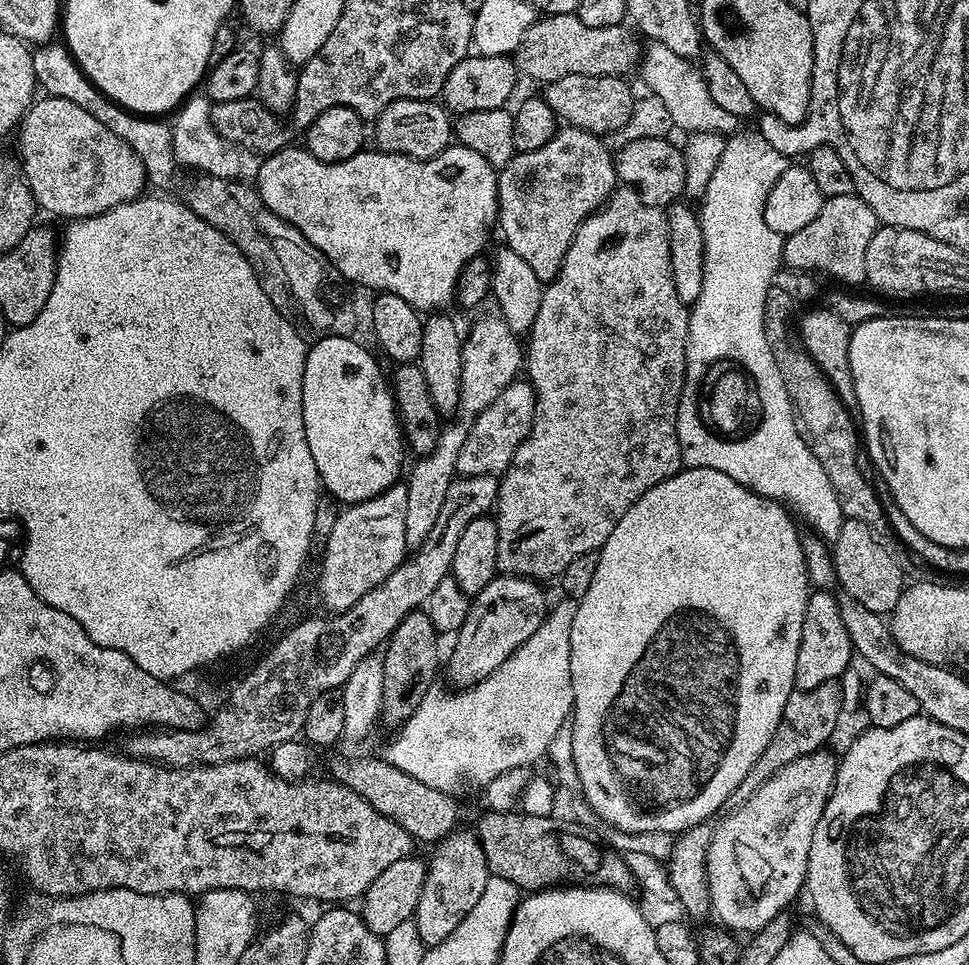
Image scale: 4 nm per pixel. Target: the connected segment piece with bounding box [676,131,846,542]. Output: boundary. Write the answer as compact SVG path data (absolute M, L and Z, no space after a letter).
M755 131L742 132L729 135L725 139L722 156L718 158L718 166L714 166L714 176L707 183L704 195L698 204L698 215L704 239L704 277L702 278L702 294L698 294L695 304L691 305L688 313L686 370L684 371L682 394L676 411L676 433L678 434L680 459L689 468L718 470L722 474L734 478L734 482L738 482L744 488L749 488L751 492L757 492L760 496L771 496L773 500L783 502L801 521L804 519L812 527L809 529L821 540L831 542L838 538L838 530L842 530L846 518L842 514L842 506L838 506L838 494L834 494L834 486L830 486L830 478L826 478L826 470L822 470L822 462L818 462L818 458L814 458L814 454L810 454L810 446L806 446L806 442L802 442L802 438L798 434L798 426L794 426L792 403L786 394L782 374L778 374L778 362L774 362L774 354L770 354L770 342L766 342L766 326L764 325L766 290L774 282L775 276L772 275L782 268L785 241L785 237L779 236L777 232L770 230L770 226L766 226L764 202L770 194L774 182L778 182L778 178L782 178L782 174L790 167L790 160L789 157L778 154L778 150L774 150L774 146L770 146L770 142L766 142Z

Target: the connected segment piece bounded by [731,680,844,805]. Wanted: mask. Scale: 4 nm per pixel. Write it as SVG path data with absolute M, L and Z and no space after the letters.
M840 680L822 682L822 686L814 686L814 690L796 688L786 698L786 710L782 710L782 718L778 722L778 730L774 730L774 738L770 738L770 746L762 750L762 758L750 766L750 774L742 778L738 790L734 790L731 803L733 805L745 804L782 766L794 762L794 758L802 758L811 752L819 752L832 736L836 723L840 720L840 707L844 704L844 688Z

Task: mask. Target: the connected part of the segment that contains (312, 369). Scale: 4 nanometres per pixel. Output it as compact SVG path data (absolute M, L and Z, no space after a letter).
M321 336L309 347L306 370L302 374L302 418L306 426L306 442L310 446L310 454L314 454L314 466L318 466L320 482L326 489L327 495L351 506L382 494L390 485L401 479L402 469L405 467L406 441L400 430L400 420L396 416L396 404L392 401L392 390L385 373L384 376L380 373L379 362L356 341L356 338L352 336Z

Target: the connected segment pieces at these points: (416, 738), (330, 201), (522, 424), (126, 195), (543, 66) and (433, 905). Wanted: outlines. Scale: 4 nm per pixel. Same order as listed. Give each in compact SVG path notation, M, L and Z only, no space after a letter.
M560 598L560 601L555 601L554 607L549 611L548 615L544 617L544 621L542 622L542 626L538 626L538 630L534 630L534 634L530 638L526 638L526 642L522 642L522 646L516 653L513 654L506 662L502 662L502 666L500 667L499 672L495 672L494 674L490 674L485 678L482 682L478 682L477 684L471 684L469 688L461 688L459 690L451 690L452 692L447 692L446 689L440 688L441 686L433 686L428 689L428 692L422 698L422 702L418 706L418 710L414 710L414 714L410 714L410 718L405 720L403 724L400 725L399 728L395 729L392 741L388 744L388 753L386 753L386 759L389 764L393 764L394 766L398 766L398 770L402 770L402 774L410 774L410 778L418 778L418 782L426 782L426 786L434 786L434 790L442 790L443 792L450 792L453 794L461 794L460 792L464 792L467 788L478 788L478 790L484 790L489 782L492 779L497 778L500 774L505 774L508 770L514 770L515 768L528 768L532 766L532 763L535 760L544 760L548 754L548 747L550 746L550 742L553 741L554 734L557 733L558 728L562 726L563 723L566 723L570 720L572 710L574 707L574 690L572 689L572 675L570 674L570 630L572 629L572 623L574 622L574 614L576 613L576 605L577 601L572 598Z
M453 143L446 150L442 150L442 154L429 160L415 160L409 156L399 156L379 150L368 151L361 150L358 154L354 154L342 162L331 164L314 158L314 154L310 154L303 146L289 146L276 152L273 156L263 157L259 161L261 163L260 173L257 174L256 180L254 179L254 187L260 193L265 206L274 214L278 214L278 218L282 218L290 226L297 228L318 250L322 250L324 256L330 258L330 262L340 271L340 275L344 277L345 281L352 283L353 280L356 284L365 284L368 288L376 288L377 293L398 294L398 298L406 298L406 302L410 302L410 306L414 306L417 310L443 309L448 306L444 304L453 303L456 283L459 280L459 275L462 274L463 267L484 252L482 250L484 243L488 240L488 231L491 228L493 231L497 227L497 169L492 168L490 162L486 162L486 158L482 158L482 154L477 154L475 150L470 150L458 143Z
M522 378L512 381L510 386L469 425L466 442L459 450L457 473L468 477L502 474L508 468L518 445L528 437L532 428L534 407L535 399L531 384Z
M45 95L37 99L28 109L24 119L20 121L19 136L18 160L37 205L43 211L45 208L56 216L65 216L65 221L97 216L114 206L122 206L126 202L137 199L145 191L146 177L138 154L134 154L134 150L130 150L130 146L122 142L118 134L106 130L106 126L102 126L98 118L86 114L86 110L82 110L82 106L77 106L74 102L66 102L66 98Z
M567 12L566 14L548 14L543 18L537 19L536 23L530 26L530 30L526 30L526 34L522 38L522 42L516 48L514 53L514 59L516 62L516 71L521 77L529 76L532 80L537 80L540 83L540 86L547 86L558 82L558 78L570 78L570 74L586 74L587 76L623 76L627 77L629 75L628 71L632 67L637 67L637 64L641 61L642 58L642 48L641 45L636 45L637 37L633 35L631 31L627 32L627 27L615 24L614 26L586 26L586 22L579 20L575 14Z
M475 831L452 832L439 841L431 852L432 861L429 859L426 864L428 873L424 879L422 898L418 898L414 917L421 942L425 946L446 942L446 938L454 934L458 922L462 922L462 918L466 918L466 914L474 910L478 898L482 898L482 890L486 890L486 882L490 875L488 859Z

